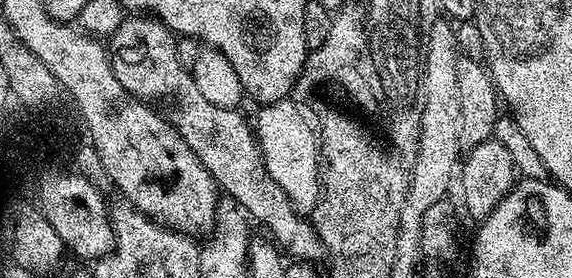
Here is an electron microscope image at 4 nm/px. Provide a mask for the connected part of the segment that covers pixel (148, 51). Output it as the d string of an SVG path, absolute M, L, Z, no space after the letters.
M174 32L169 35L169 46L119 46L119 48L117 48L117 37L111 34L107 42L107 49L110 53L115 78L119 80L120 86L126 90L127 94L145 102L175 98L171 104L171 112L169 111L169 119L173 127L183 136L183 140L187 141L187 146L195 152L195 156L207 168L218 187L228 197L235 199L254 221L259 220L269 230L268 235L274 243L286 255L291 254L290 257L296 261L319 262L319 259L321 261L324 259L325 246L319 240L312 223L304 215L297 213L289 196L285 194L285 190L269 175L266 175L261 147L250 121L248 124L238 109L219 109L209 104L208 100L199 94L192 73L186 65L184 68L181 62L179 42Z

